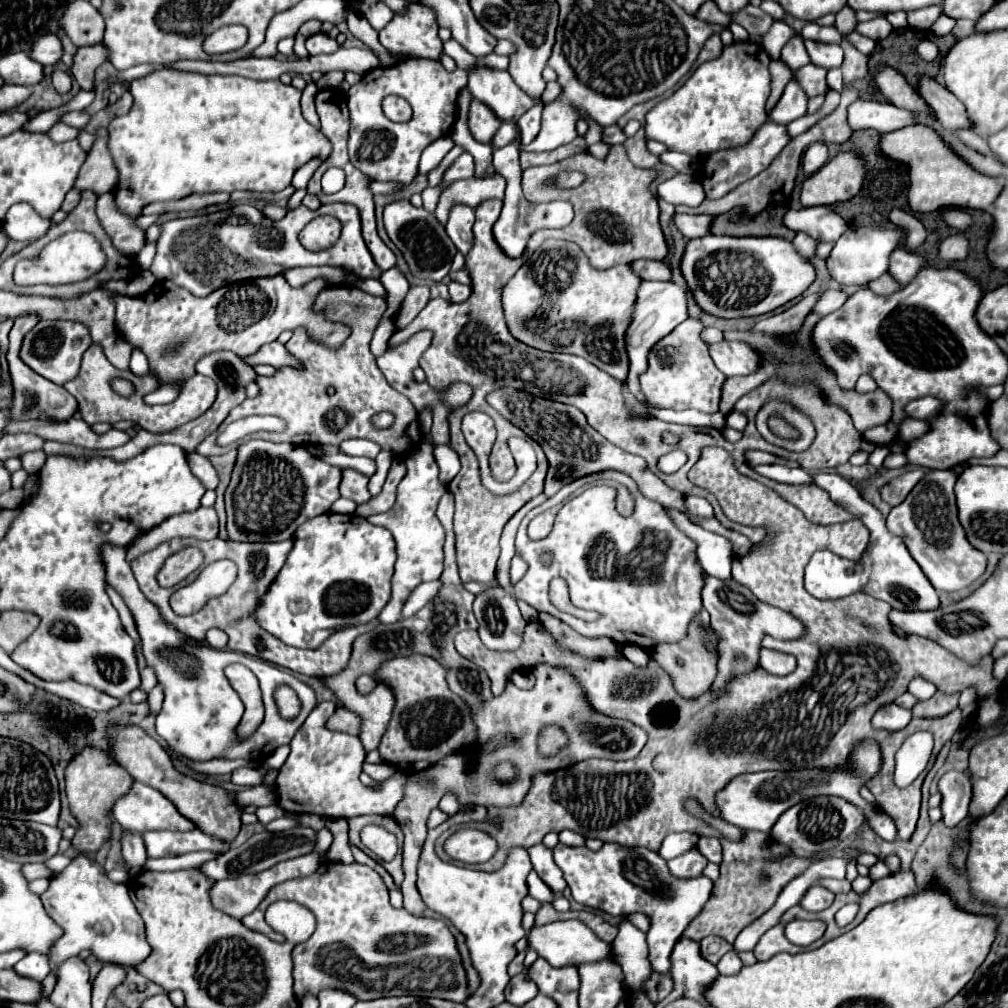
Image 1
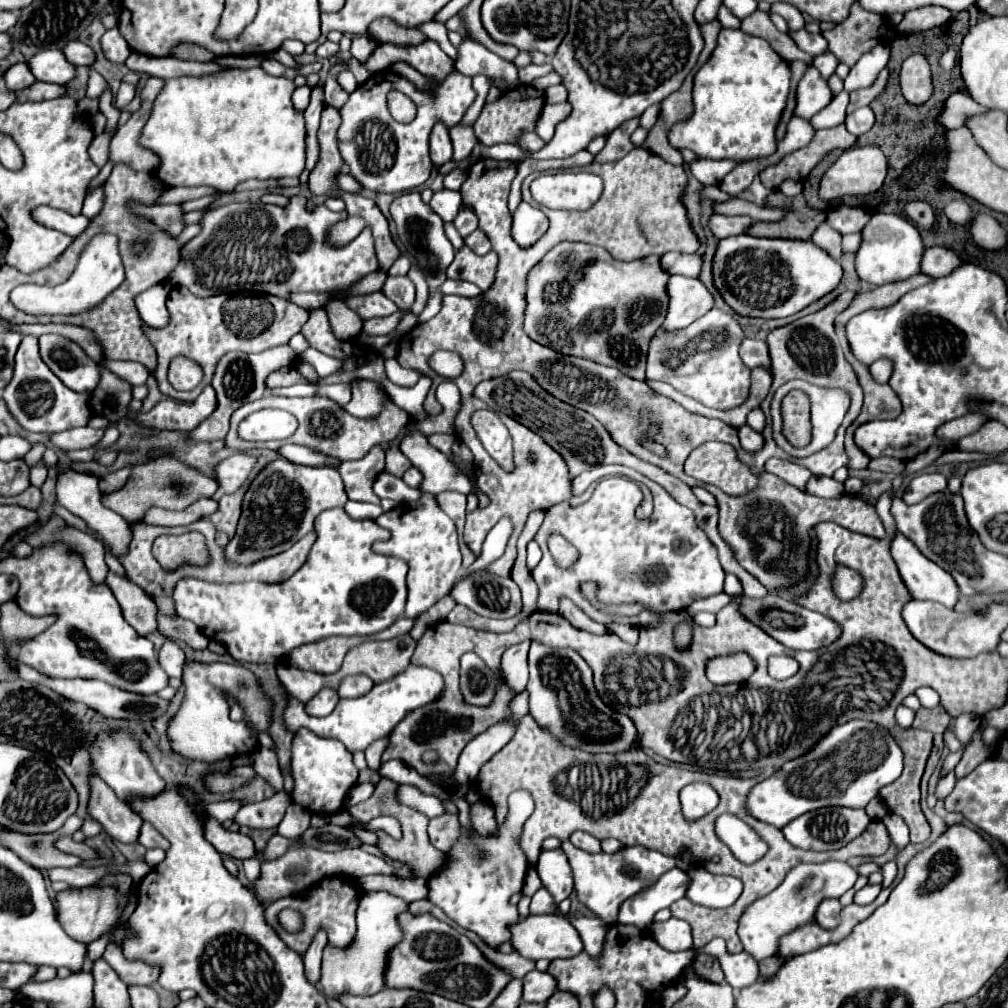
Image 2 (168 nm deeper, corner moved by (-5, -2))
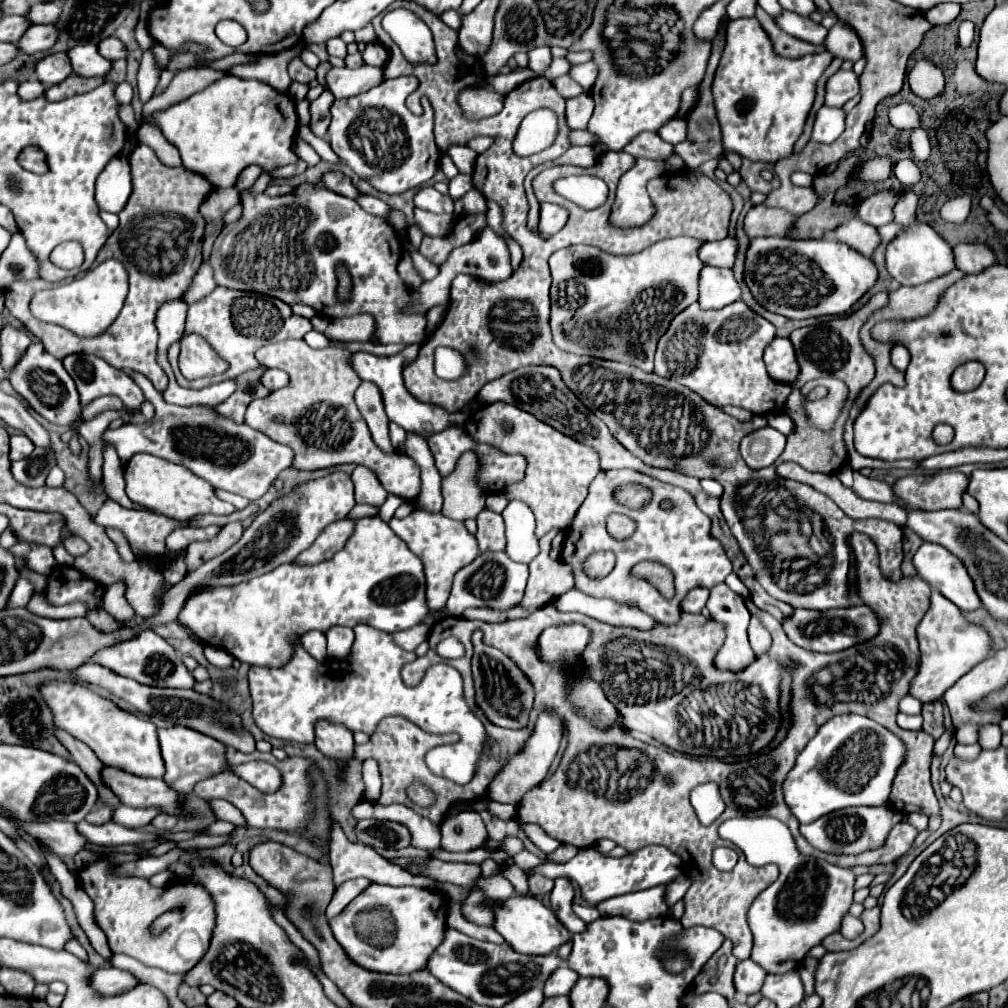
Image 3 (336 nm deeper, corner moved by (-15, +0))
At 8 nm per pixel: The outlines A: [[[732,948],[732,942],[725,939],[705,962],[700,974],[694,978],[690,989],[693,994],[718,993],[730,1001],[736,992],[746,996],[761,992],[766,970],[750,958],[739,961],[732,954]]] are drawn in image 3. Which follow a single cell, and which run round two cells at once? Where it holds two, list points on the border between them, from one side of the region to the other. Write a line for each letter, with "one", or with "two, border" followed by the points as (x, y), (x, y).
A: two, border (739, 961), (732, 973), (733, 986), (736, 991)

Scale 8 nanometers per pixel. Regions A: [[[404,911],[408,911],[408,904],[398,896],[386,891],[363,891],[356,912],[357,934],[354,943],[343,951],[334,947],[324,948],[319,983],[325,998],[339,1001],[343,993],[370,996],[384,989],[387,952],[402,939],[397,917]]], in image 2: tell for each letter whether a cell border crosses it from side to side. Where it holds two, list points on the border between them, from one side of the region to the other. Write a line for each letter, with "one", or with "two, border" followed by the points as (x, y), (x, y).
A: one

